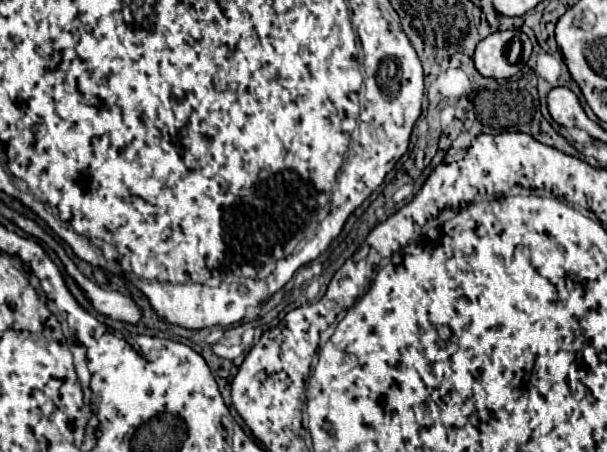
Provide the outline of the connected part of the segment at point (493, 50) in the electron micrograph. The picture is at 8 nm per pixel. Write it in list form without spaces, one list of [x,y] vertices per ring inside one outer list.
[[[496,31],[482,39],[474,53],[476,69],[484,77],[508,79],[522,71],[532,53],[532,43],[526,33],[512,31]]]

